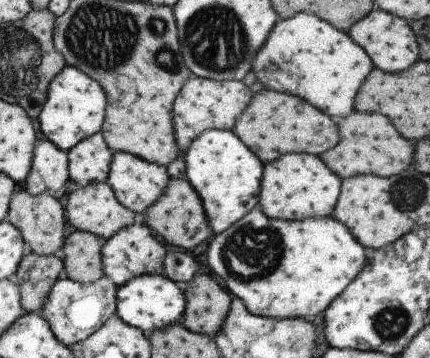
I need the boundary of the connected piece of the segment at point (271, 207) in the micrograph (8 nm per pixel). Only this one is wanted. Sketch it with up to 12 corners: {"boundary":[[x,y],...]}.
{"boundary":[[318,156],[263,164],[270,219],[329,217],[340,178]]}

